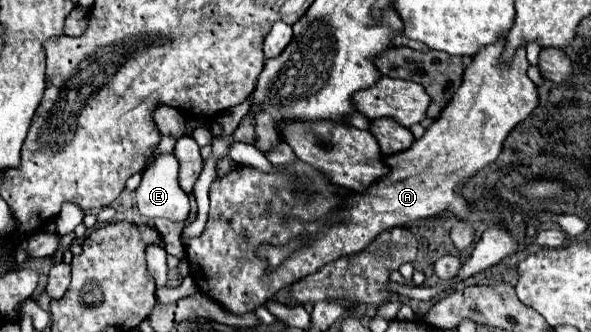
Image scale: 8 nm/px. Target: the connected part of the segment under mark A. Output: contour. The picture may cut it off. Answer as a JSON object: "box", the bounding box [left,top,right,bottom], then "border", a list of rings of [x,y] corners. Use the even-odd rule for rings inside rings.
{"box":[182,45,540,315],"border":[[[488,45],[480,49],[478,55],[474,55],[474,61],[466,67],[462,85],[458,87],[458,91],[454,93],[452,101],[446,105],[442,115],[426,129],[426,135],[422,139],[414,141],[410,149],[406,149],[404,153],[394,153],[386,157],[386,165],[390,165],[392,171],[386,177],[382,177],[374,187],[370,187],[366,193],[356,193],[356,197],[352,195],[350,199],[342,199],[334,193],[334,187],[324,185],[322,173],[318,173],[314,167],[302,161],[294,165],[280,165],[280,169],[286,169],[286,173],[278,173],[278,171],[262,173],[254,167],[238,165],[226,177],[216,179],[210,187],[210,215],[208,215],[204,233],[196,239],[182,239],[188,253],[190,273],[198,283],[200,291],[216,299],[218,303],[222,303],[230,313],[244,315],[264,305],[282,287],[300,281],[302,277],[314,273],[326,263],[336,261],[344,255],[362,251],[384,229],[406,225],[412,219],[432,217],[446,209],[450,209],[460,217],[468,217],[472,207],[466,201],[458,201],[458,197],[454,195],[454,189],[466,183],[476,171],[492,163],[500,155],[502,145],[510,135],[510,131],[518,123],[522,123],[526,117],[530,117],[530,113],[540,103],[538,89],[526,75],[526,69],[530,65],[526,59],[526,51],[522,47],[518,51],[520,53],[516,53],[512,65],[502,69],[498,65],[498,45]],[[302,235],[308,239],[308,243],[302,245],[298,251],[294,251],[272,273],[266,271],[268,269],[266,261],[254,255],[254,247],[258,247],[260,243],[268,241],[272,245],[282,245],[292,237],[302,237]]]}

